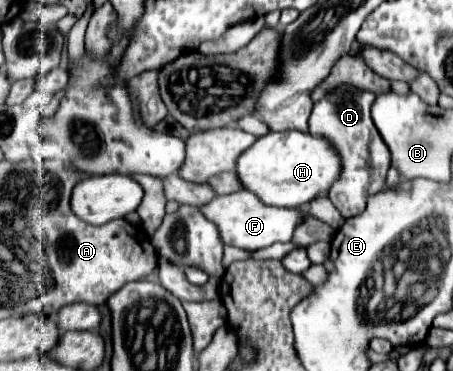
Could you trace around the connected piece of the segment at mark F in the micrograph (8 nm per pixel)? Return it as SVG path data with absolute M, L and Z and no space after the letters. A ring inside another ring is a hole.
M236 191L230 195L214 197L210 203L202 205L202 215L208 217L220 233L220 239L224 245L240 247L246 251L258 251L262 247L268 247L276 241L290 241L294 227L302 221L302 211L300 209L282 209L282 207L268 207L258 201L250 191Z

